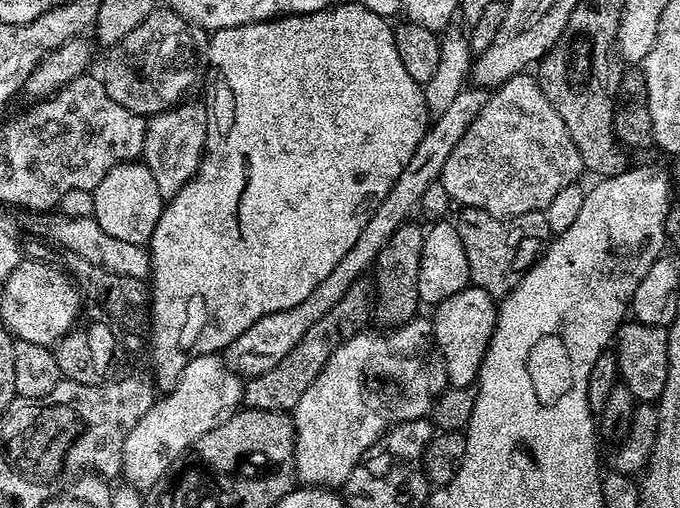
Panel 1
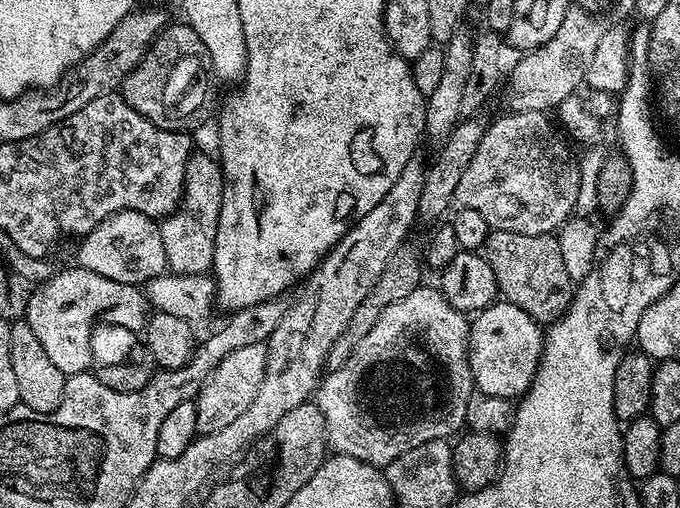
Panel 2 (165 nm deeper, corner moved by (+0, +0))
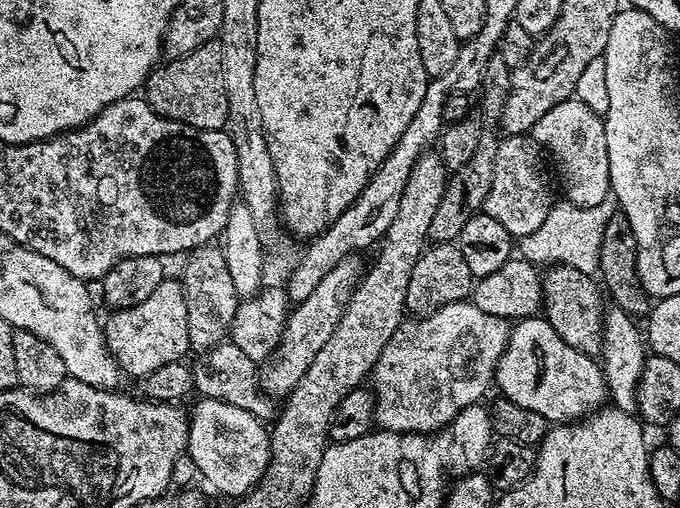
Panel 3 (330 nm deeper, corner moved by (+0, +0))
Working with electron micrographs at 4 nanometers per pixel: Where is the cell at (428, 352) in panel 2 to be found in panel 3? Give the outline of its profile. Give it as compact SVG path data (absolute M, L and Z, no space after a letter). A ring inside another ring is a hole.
M468 300L447 304L428 316L405 318L372 367L370 391L376 397L375 423L386 432L439 432L463 408L485 399L488 387L493 387L500 356L508 345L509 331L509 321L486 314L486 310L478 310L478 306Z

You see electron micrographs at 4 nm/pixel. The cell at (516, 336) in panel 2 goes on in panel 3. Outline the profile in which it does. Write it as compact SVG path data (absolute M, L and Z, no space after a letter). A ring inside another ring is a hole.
M540 314L511 325L508 345L494 373L494 384L497 389L500 387L503 399L535 410L553 425L582 420L609 399L603 367L586 353L566 346L558 330Z

